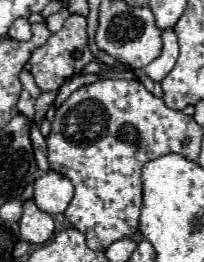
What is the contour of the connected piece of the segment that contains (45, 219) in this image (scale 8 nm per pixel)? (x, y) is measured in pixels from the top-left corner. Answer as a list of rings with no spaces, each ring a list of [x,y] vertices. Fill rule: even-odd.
[[[32,199],[24,201],[24,213],[20,219],[20,235],[24,241],[42,245],[46,243],[54,233],[54,221],[52,215],[40,211]]]

